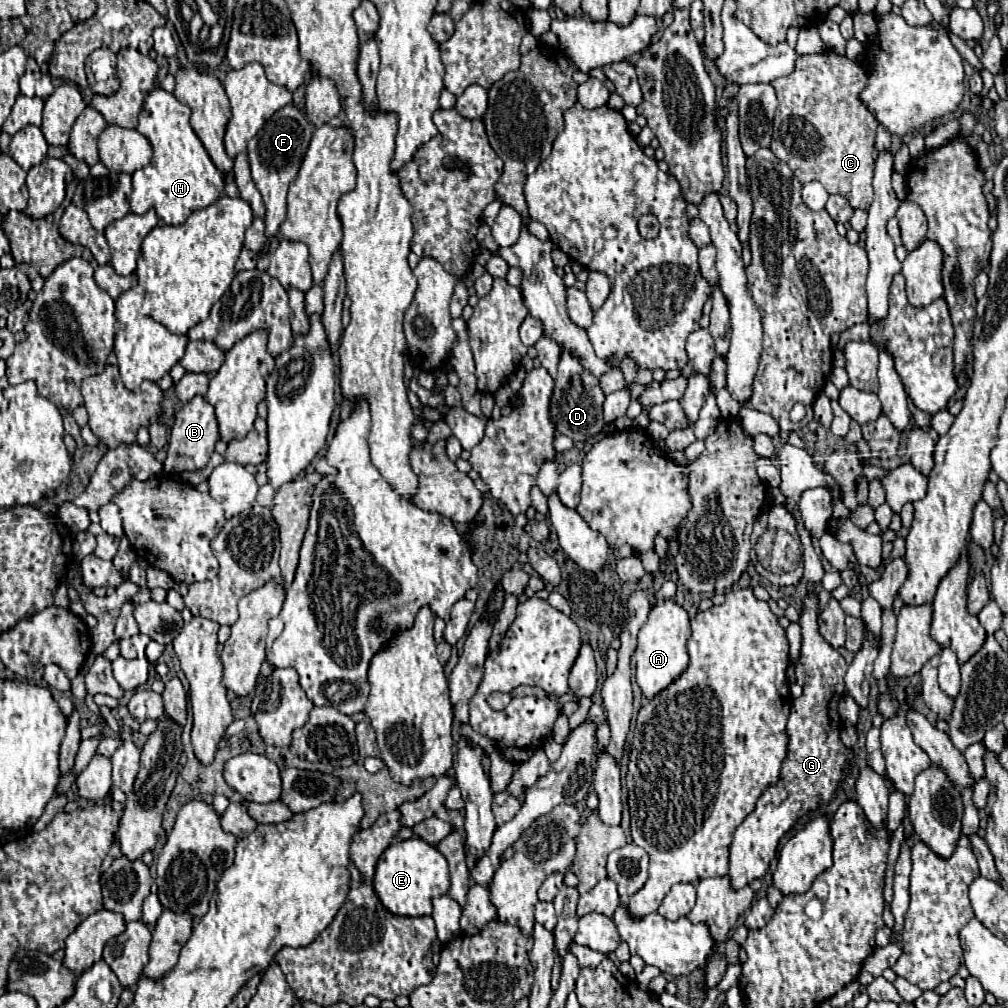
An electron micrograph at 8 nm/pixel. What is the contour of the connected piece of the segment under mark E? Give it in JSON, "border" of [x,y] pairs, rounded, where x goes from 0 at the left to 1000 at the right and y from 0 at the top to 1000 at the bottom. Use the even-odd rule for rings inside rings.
{"border":[[[419,832],[389,836],[377,850],[371,868],[371,884],[385,904],[391,908],[417,910],[429,906],[429,892],[444,886],[446,866],[440,848]]]}

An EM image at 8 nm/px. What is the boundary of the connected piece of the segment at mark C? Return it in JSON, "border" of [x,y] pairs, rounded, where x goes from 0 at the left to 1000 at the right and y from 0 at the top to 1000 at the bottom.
{"border":[[[831,53],[794,55],[784,74],[772,76],[764,82],[772,94],[772,108],[768,114],[766,152],[782,162],[788,174],[796,180],[813,180],[821,191],[837,193],[847,207],[861,207],[865,201],[865,172],[867,172],[867,136],[871,120],[855,104],[851,92],[859,86],[859,68],[853,61],[843,61]]]}

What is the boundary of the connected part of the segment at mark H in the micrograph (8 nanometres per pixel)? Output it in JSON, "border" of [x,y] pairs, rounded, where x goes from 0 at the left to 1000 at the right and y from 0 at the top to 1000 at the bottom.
{"border":[[[161,86],[147,92],[137,112],[135,130],[149,140],[153,154],[145,166],[131,174],[131,193],[127,197],[131,211],[145,211],[151,205],[165,223],[179,223],[188,211],[210,203],[222,191],[220,172],[188,126],[188,108],[171,92]]]}

